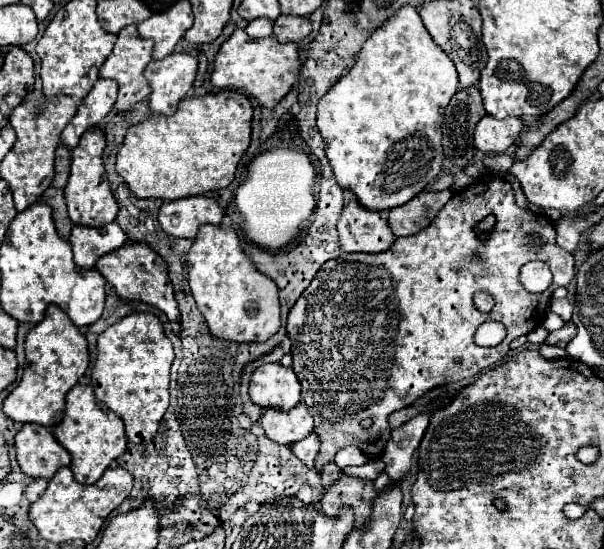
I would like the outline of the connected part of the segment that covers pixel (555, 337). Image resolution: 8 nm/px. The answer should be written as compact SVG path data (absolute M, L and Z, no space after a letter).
M568 321L568 323L564 323L562 329L550 331L548 337L546 337L546 343L550 343L550 345L558 345L558 347L566 347L566 345L572 341L574 335L576 335L576 325L574 325L572 321Z

